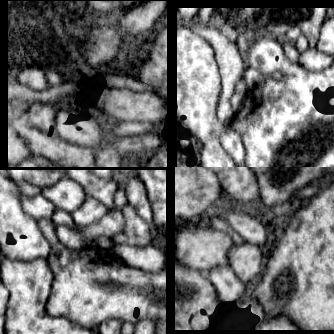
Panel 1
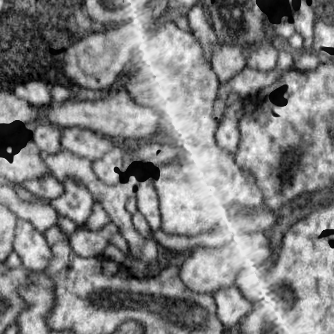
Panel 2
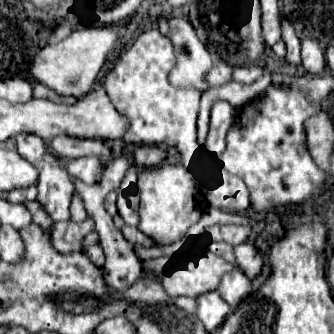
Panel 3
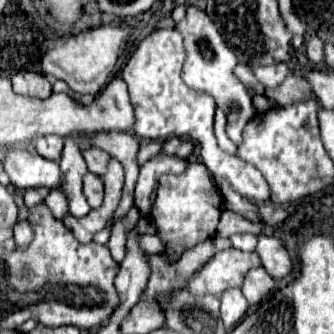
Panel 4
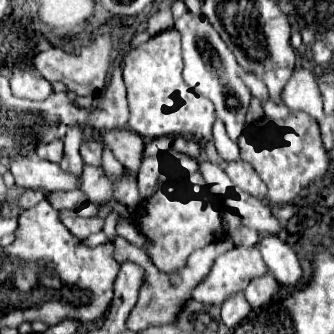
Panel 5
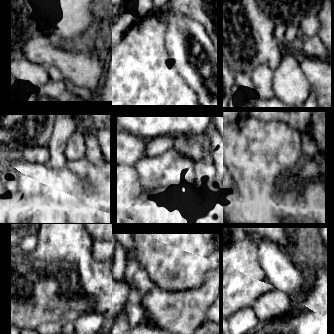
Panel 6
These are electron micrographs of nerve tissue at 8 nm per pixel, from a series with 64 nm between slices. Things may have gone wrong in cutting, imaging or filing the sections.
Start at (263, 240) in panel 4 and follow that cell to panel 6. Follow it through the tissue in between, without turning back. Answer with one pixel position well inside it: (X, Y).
(278, 269)

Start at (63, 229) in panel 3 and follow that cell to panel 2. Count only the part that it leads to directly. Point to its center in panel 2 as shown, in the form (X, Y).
(88, 244)

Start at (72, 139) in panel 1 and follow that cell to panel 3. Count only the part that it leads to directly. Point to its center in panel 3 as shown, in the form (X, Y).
(66, 147)

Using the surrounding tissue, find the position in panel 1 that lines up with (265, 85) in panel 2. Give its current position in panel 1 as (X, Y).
(271, 86)

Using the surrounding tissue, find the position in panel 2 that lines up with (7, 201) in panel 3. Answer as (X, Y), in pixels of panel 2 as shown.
(27, 200)

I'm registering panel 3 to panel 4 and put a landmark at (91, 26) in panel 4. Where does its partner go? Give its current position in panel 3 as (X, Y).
(73, 32)

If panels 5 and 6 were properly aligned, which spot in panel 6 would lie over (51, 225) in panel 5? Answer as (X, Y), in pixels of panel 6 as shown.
(73, 229)

